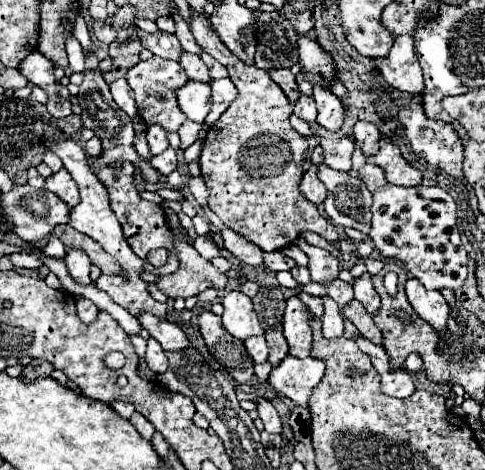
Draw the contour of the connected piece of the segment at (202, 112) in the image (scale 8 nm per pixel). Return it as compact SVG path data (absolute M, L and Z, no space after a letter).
M188 81L184 87L178 89L178 107L180 111L196 123L204 123L206 115L210 113L210 85Z

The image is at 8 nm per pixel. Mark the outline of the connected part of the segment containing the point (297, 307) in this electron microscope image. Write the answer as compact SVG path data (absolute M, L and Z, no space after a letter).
M290 297L286 301L284 313L284 337L288 341L288 355L306 359L310 355L312 331L308 325L308 309L298 297Z

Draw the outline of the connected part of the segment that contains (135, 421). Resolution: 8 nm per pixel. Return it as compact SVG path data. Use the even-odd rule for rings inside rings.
M132 413L132 417L130 417L130 423L138 429L138 433L144 437L144 439L152 439L152 435L154 435L154 427L152 427L152 423L142 415L142 413Z

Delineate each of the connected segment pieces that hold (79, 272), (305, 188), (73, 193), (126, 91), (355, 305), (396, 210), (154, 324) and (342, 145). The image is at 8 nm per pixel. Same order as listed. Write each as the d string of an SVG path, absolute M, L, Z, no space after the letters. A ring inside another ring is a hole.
M74 247L68 249L68 255L66 255L64 261L66 261L66 267L68 267L74 281L78 281L82 285L90 283L90 267L92 267L92 263L90 263L90 257L82 249L74 249Z
M312 165L312 167L302 175L300 191L302 191L302 195L304 195L310 203L314 203L314 205L320 205L320 203L326 199L326 187L322 185L322 181L318 181L318 169L316 169L316 165Z
M60 169L58 173L50 175L44 183L44 189L54 193L60 201L64 201L68 207L78 205L80 195L78 195L78 185L74 183L74 179L70 177L70 173L66 173L66 169Z
M124 77L118 79L118 81L114 81L114 83L110 85L110 91L112 91L112 97L114 97L116 105L118 105L118 107L120 107L120 109L130 117L130 119L134 119L138 113L136 113L134 93L132 93L128 81L126 81Z
M350 301L346 307L344 307L344 317L348 319L348 321L352 321L356 327L358 327L358 331L368 339L368 341L372 341L372 343L378 343L378 345L382 345L382 333L380 333L380 329L374 325L374 321L372 321L372 317L362 309L362 303L360 301Z
M388 183L382 189L376 189L372 199L370 239L380 257L402 261L424 287L454 291L464 285L468 255L456 223L456 203L448 191L426 185L398 187Z
M148 311L140 313L138 321L140 321L142 329L146 329L150 333L150 337L160 341L162 349L184 349L186 345L190 345L188 337L184 335L184 331L176 323L160 319Z
M348 137L342 139L320 139L320 145L326 155L326 165L338 171L350 171L352 169L352 151L354 143Z

